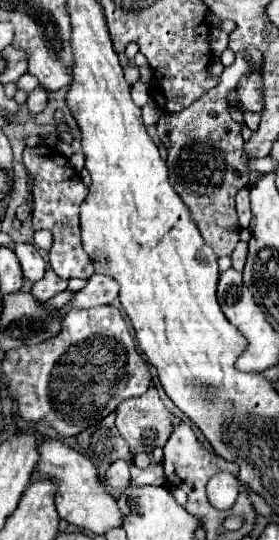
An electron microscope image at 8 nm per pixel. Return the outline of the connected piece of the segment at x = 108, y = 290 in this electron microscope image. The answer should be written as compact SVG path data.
M92 275L88 279L88 285L76 293L74 301L70 305L66 305L58 317L64 317L72 307L78 307L78 309L88 309L88 307L98 307L98 305L108 305L108 303L114 303L116 297L120 293L120 287L118 283L108 277L108 275Z

